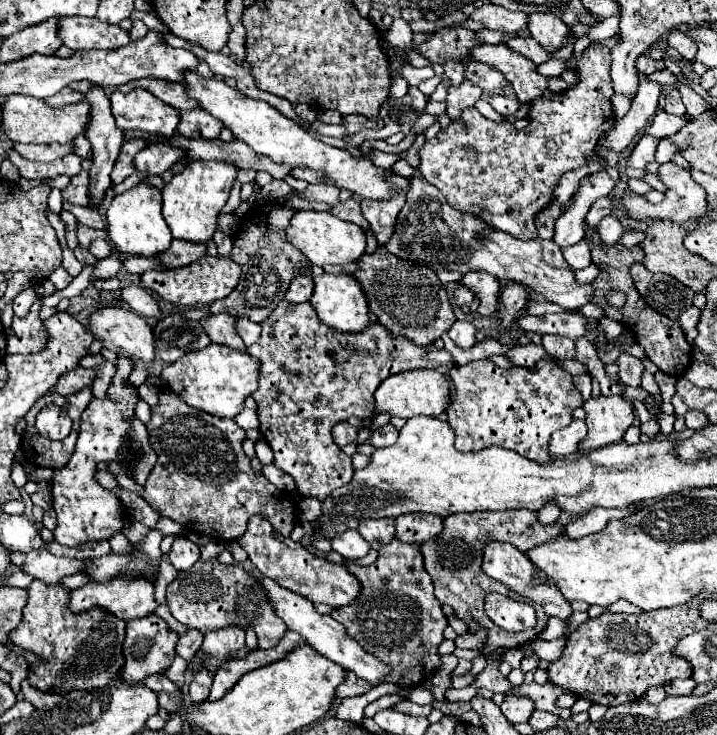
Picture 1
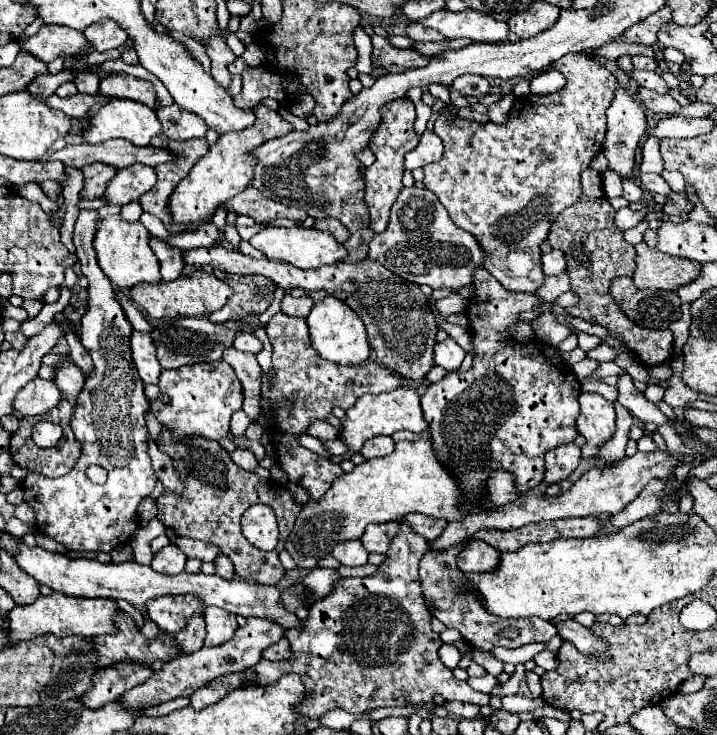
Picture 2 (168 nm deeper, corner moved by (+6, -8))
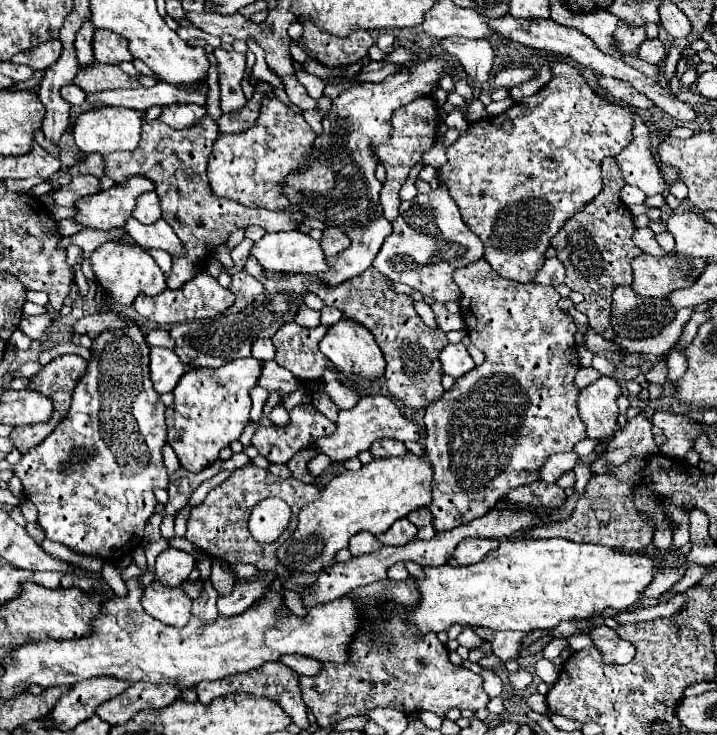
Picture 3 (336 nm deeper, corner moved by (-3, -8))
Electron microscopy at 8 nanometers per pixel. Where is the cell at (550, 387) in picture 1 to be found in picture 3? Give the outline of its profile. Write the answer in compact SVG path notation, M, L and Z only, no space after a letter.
M480 259L476 261L474 265L468 265L468 267L462 267L462 269L456 269L454 271L454 281L460 285L462 289L462 299L460 299L460 313L464 315L464 321L466 321L466 329L468 329L468 337L472 339L472 345L478 347L486 359L480 367L474 367L472 371L468 371L466 375L458 377L454 387L444 391L444 395L436 401L432 401L428 407L426 407L426 413L424 413L424 423L426 423L426 455L430 457L430 463L434 465L434 501L430 505L430 511L434 515L432 519L432 525L436 531L446 531L446 529L454 529L458 525L464 525L464 523L470 523L472 519L476 517L482 517L486 515L490 509L494 509L504 495L508 495L512 489L516 487L524 487L524 485L530 485L534 481L540 479L540 467L548 461L550 455L554 453L562 453L562 451L572 451L574 445L582 439L586 439L586 427L580 419L580 413L578 413L578 405L576 405L576 399L580 395L580 389L576 387L574 383L574 375L580 367L580 361L578 361L578 353L576 353L576 343L574 343L574 333L578 331L576 323L572 321L572 317L564 311L558 309L558 299L560 295L556 293L554 287L546 287L546 285L540 285L540 283L530 283L530 285L518 285L514 281L506 281L504 277L500 277L486 259Z

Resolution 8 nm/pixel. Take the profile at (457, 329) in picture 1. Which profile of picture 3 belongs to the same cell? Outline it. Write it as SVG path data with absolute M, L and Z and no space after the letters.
M462 343L446 345L440 353L440 363L442 363L442 371L454 379L474 369L474 361Z

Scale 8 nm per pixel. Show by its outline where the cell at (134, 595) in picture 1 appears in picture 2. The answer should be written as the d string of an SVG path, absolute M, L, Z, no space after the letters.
M53 591L51 595L39 595L37 601L29 605L15 605L9 611L9 637L7 643L15 645L21 641L31 641L33 637L53 633L57 637L71 637L71 635L81 635L81 637L97 637L105 633L115 633L117 629L113 627L113 617L115 617L117 605L115 601L97 601L89 597L69 597L65 593Z

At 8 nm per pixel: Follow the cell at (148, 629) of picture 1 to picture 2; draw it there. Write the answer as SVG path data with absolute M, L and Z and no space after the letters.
M121 663L111 665L109 669L99 669L97 675L93 675L93 685L81 695L81 703L87 709L99 709L111 701L117 701L125 691L131 687L141 685L151 677L149 667L133 665L133 663Z

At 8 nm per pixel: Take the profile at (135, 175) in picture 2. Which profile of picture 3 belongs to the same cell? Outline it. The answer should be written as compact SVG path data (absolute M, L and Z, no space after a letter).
M130 175L126 181L116 183L114 187L82 197L76 201L78 215L74 217L84 227L94 229L112 229L122 227L136 207L136 199L142 193L154 191L154 181L144 175Z

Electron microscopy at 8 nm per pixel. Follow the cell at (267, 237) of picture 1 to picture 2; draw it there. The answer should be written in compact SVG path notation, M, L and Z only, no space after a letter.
M229 275L229 277L235 279L235 283L229 283L233 295L223 305L223 309L209 315L211 321L225 323L231 319L241 319L245 313L263 313L271 305L273 291L277 289L273 287L273 281L261 275L253 275L253 277Z

